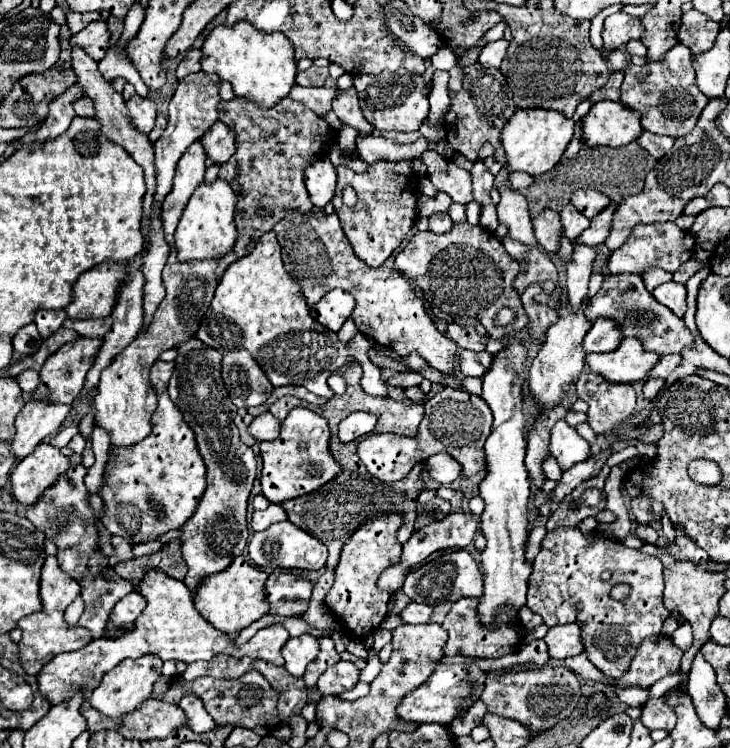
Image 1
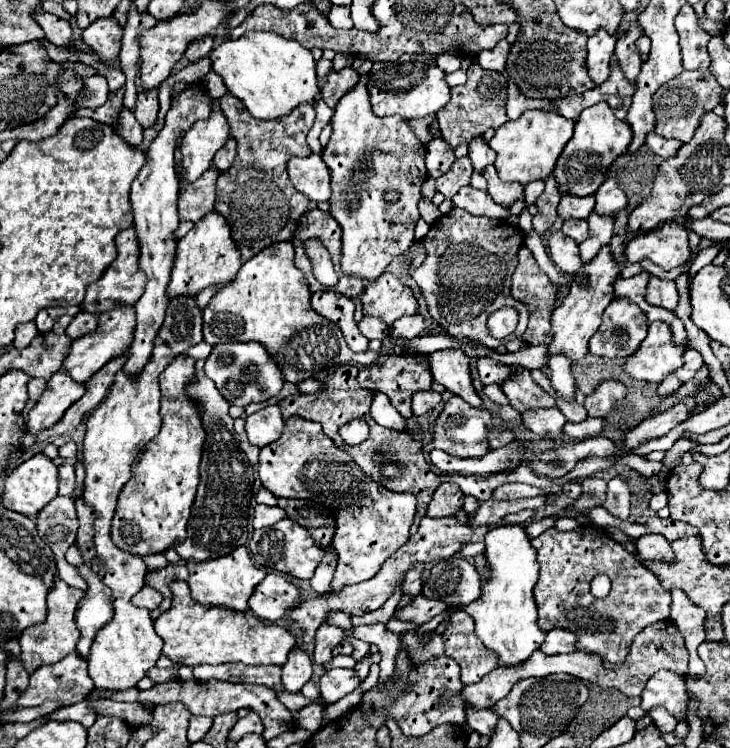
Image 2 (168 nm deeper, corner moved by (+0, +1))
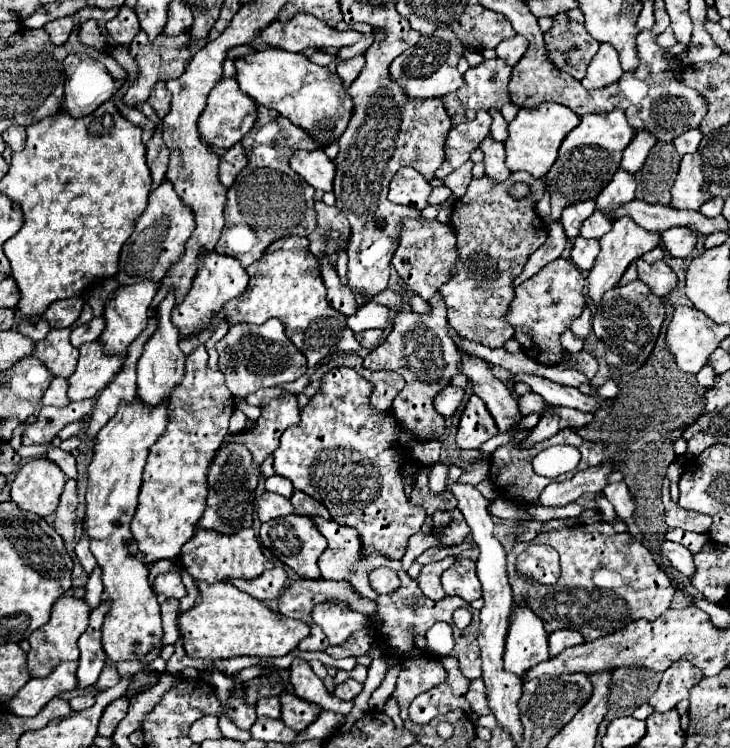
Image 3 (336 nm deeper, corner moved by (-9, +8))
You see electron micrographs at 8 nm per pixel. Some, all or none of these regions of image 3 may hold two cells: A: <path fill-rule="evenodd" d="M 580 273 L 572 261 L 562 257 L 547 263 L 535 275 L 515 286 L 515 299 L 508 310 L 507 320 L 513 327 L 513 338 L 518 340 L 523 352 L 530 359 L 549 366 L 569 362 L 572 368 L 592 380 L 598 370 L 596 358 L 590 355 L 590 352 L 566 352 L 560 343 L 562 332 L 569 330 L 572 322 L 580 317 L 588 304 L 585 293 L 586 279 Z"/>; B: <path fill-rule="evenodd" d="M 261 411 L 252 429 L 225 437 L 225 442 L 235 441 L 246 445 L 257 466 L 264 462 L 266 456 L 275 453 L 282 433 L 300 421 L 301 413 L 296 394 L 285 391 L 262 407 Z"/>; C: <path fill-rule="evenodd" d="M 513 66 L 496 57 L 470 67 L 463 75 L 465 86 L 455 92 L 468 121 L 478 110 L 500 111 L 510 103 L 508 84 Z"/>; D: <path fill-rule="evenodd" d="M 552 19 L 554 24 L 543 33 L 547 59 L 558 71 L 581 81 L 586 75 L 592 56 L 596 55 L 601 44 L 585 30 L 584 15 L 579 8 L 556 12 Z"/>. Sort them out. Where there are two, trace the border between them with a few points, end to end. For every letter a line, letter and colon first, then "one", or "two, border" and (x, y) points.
A: one
B: one
C: one
D: one

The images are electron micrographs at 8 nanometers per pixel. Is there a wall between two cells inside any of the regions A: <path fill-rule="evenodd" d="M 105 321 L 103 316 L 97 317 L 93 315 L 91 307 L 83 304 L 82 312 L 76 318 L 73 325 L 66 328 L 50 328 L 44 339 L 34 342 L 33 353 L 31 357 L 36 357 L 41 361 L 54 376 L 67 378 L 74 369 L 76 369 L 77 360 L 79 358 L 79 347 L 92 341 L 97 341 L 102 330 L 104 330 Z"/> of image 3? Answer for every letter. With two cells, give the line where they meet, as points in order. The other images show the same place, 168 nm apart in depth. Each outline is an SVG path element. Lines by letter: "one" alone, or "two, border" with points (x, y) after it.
A: two, border (94, 317), (78, 324), (70, 332), (69, 340), (78, 348)

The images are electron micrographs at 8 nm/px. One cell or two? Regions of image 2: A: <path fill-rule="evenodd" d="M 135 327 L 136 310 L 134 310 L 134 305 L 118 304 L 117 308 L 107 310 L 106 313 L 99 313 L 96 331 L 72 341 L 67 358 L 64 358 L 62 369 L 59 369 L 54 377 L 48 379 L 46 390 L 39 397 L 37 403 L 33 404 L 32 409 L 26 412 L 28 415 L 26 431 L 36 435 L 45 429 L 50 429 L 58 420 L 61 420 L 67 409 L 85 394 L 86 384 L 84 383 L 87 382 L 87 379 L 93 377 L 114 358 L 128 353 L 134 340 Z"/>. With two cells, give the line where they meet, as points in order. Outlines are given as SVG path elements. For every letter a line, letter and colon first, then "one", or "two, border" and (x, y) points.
A: two, border (61, 369), (64, 369), (77, 381), (83, 383)

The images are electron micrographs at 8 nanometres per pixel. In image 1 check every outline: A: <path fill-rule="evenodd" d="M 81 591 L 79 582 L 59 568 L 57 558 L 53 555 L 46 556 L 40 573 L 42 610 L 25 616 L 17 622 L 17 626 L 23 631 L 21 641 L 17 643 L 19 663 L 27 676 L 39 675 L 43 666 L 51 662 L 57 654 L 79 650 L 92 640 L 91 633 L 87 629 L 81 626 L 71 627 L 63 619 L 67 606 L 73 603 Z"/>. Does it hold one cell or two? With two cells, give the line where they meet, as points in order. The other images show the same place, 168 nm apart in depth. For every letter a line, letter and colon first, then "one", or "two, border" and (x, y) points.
A: one

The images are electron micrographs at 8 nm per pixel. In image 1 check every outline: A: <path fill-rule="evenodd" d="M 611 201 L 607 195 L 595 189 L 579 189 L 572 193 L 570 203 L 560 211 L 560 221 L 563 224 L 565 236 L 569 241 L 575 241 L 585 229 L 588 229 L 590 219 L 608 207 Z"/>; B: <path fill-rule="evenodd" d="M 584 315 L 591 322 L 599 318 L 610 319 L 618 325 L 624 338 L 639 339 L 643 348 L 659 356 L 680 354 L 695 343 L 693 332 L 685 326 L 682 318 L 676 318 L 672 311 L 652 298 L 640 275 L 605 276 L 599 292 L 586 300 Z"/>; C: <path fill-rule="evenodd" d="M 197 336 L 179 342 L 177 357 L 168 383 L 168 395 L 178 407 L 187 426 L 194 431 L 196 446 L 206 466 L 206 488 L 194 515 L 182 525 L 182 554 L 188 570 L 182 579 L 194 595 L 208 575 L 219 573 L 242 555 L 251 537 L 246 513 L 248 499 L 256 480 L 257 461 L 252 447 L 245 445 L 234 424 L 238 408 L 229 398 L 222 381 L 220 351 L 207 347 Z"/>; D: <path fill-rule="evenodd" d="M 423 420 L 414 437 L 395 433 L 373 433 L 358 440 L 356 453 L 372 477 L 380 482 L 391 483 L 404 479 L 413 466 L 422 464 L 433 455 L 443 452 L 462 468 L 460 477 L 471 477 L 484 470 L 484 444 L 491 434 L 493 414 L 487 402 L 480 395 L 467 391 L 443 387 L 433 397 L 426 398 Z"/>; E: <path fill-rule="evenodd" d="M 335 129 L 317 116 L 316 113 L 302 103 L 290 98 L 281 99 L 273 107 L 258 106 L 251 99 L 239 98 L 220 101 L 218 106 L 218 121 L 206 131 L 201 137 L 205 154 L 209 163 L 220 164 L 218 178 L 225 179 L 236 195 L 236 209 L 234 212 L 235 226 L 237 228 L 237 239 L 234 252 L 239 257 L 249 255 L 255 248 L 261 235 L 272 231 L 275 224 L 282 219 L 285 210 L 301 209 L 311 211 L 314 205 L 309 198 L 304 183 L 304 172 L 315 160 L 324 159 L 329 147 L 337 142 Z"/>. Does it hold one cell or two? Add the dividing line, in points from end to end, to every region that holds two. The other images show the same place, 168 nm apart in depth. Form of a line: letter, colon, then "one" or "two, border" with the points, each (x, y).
A: two, border (570, 203), (580, 210), (589, 220)
B: one
C: one
D: one
E: two, border (218, 120), (221, 120), (235, 135), (234, 153), (220, 164)

